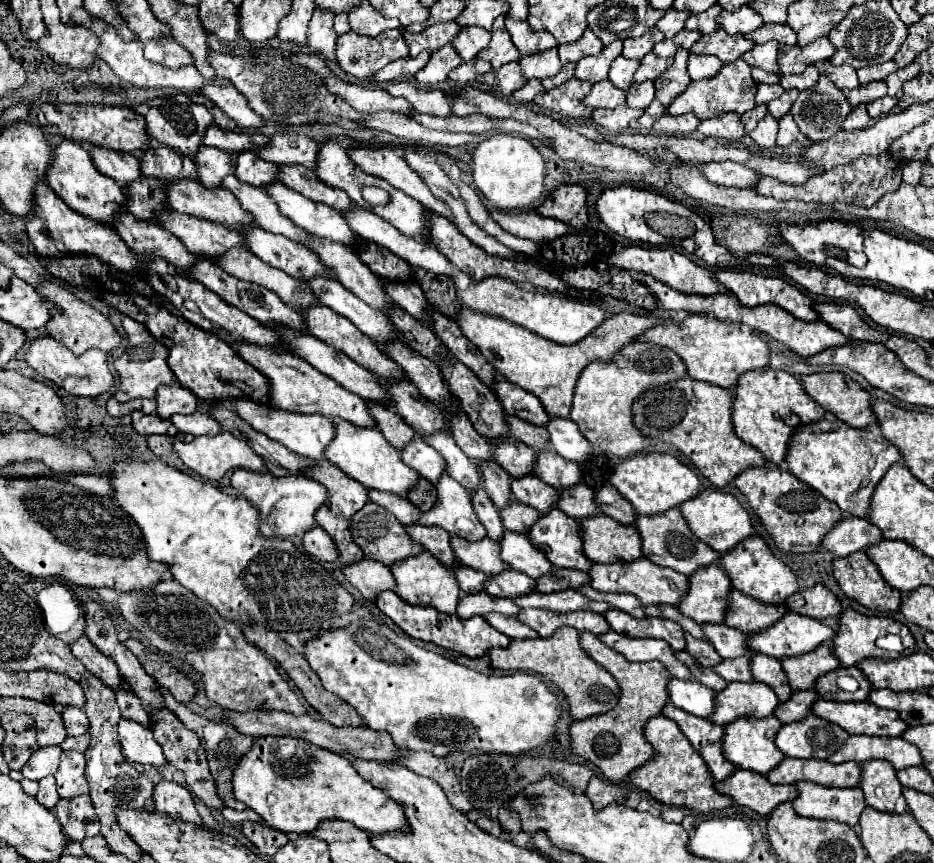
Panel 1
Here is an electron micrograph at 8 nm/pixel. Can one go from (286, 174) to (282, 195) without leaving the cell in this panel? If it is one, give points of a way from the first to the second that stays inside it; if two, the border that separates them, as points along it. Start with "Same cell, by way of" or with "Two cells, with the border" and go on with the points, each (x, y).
Two cells, with the border (277, 181), (282, 182), (288, 188), (292, 188), (292, 190), (297, 190), (302, 196), (314, 202), (327, 204), (340, 212)

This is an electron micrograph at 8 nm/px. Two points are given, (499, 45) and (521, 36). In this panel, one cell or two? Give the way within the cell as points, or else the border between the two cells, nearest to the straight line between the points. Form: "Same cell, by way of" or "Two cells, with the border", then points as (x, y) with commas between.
Two cells, with the border (506, 16), (506, 30), (508, 30), (508, 32), (510, 33), (510, 36), (512, 37), (512, 42), (514, 42), (516, 48), (519, 50), (521, 57)

